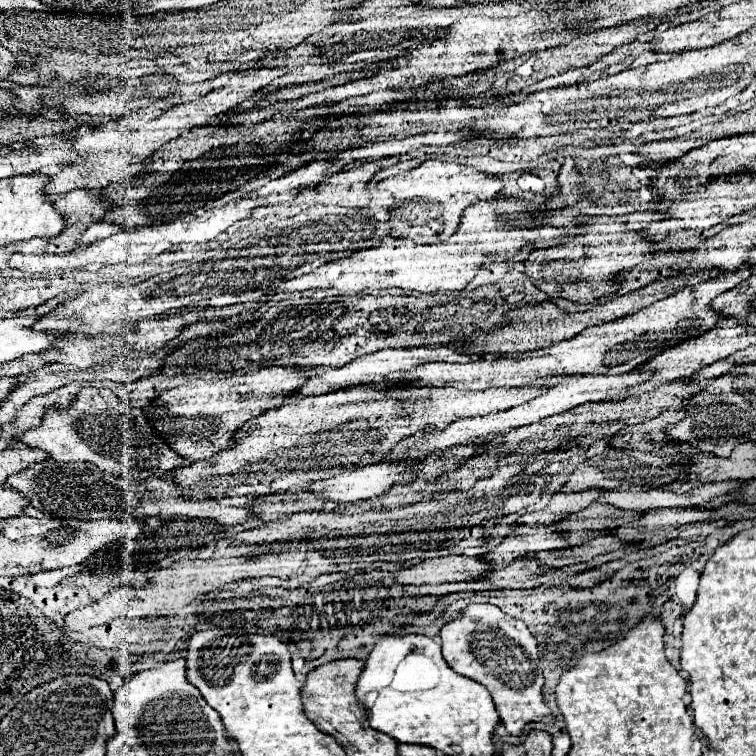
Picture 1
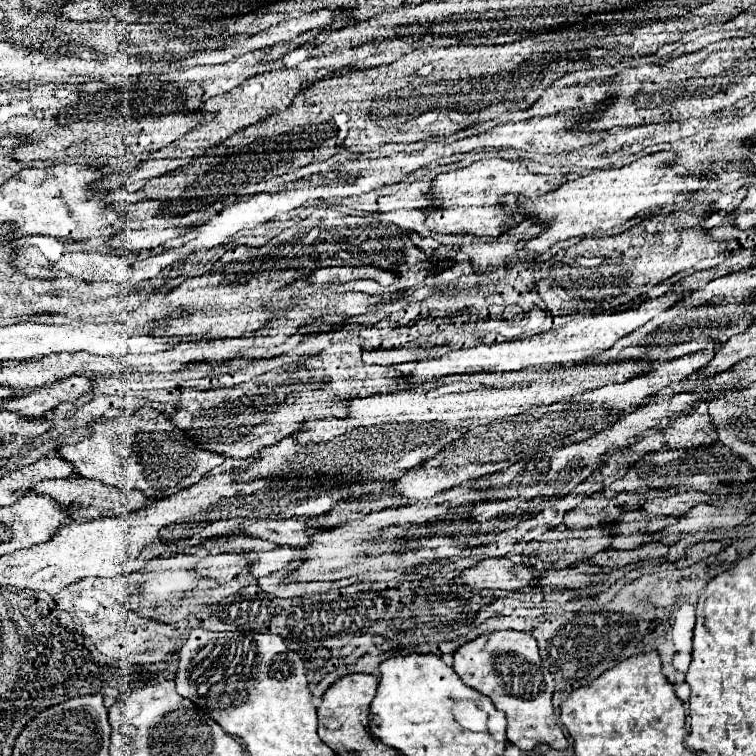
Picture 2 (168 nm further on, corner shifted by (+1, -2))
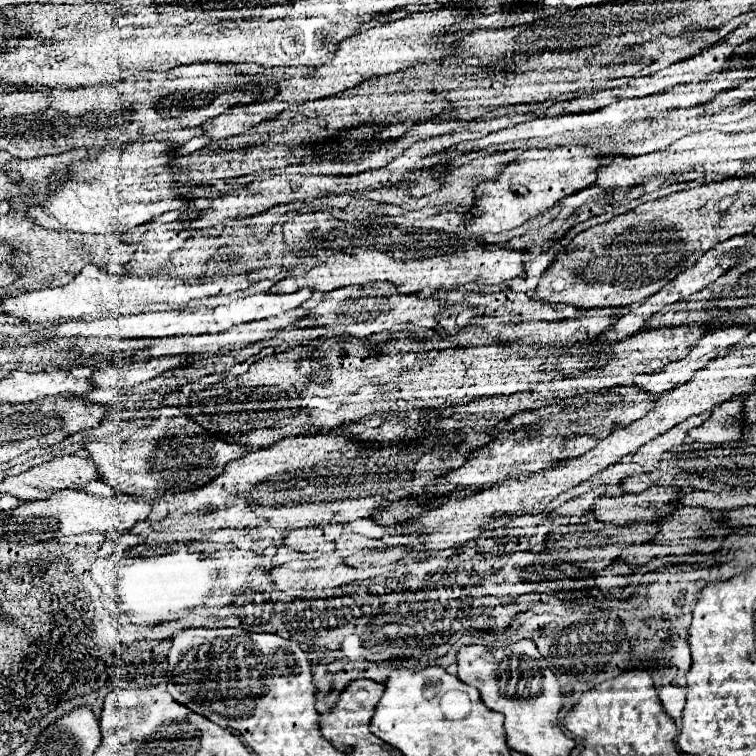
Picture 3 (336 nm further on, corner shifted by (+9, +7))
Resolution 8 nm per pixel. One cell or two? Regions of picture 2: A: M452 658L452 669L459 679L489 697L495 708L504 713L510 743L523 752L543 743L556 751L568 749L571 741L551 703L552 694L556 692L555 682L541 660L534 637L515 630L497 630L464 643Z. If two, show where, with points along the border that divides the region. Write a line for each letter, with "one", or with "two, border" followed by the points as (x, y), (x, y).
A: one

